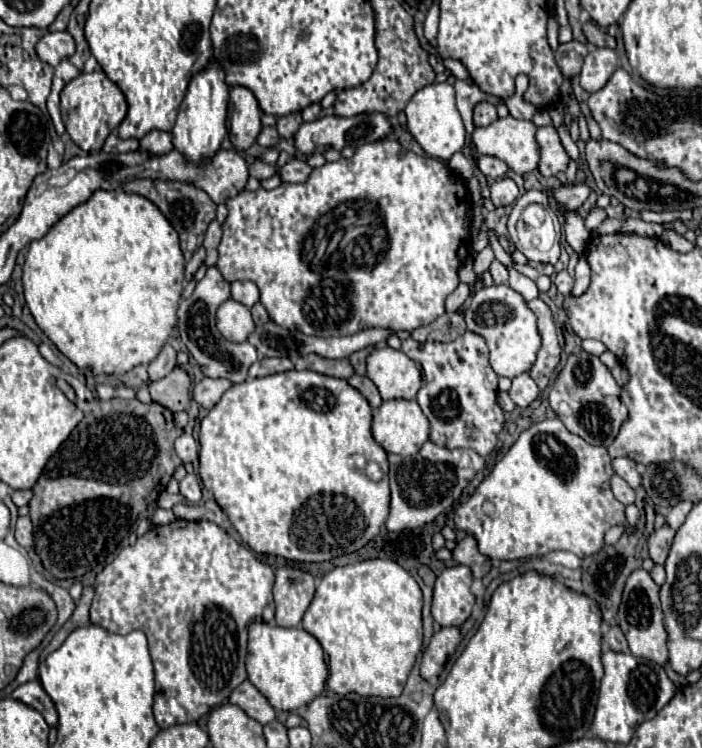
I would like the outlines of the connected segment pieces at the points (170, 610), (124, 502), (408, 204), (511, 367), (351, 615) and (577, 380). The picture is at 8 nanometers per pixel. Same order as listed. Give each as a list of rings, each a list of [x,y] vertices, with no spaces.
[[[173,521],[169,525],[161,525],[161,527],[153,527],[149,529],[143,537],[137,539],[135,545],[129,545],[125,549],[121,549],[121,553],[113,559],[113,563],[109,563],[95,579],[93,589],[95,589],[95,597],[93,597],[93,605],[91,605],[91,623],[99,625],[103,629],[107,629],[109,633],[119,633],[119,635],[127,635],[133,629],[147,629],[147,639],[149,639],[149,651],[151,651],[151,661],[153,661],[153,669],[155,669],[155,701],[153,701],[153,713],[155,713],[155,721],[161,729],[167,729],[171,725],[181,725],[181,723],[195,723],[197,719],[201,719],[203,715],[207,715],[213,707],[225,703],[231,695],[231,691],[241,685],[247,679],[247,671],[245,671],[245,655],[247,655],[247,627],[253,621],[273,621],[275,615],[275,603],[273,603],[273,595],[271,595],[271,587],[273,587],[275,575],[273,569],[265,563],[261,563],[251,549],[239,545],[235,539],[231,539],[221,527],[217,527],[211,521]]]
[[[111,399],[93,401],[83,413],[85,419],[47,461],[39,481],[33,487],[33,499],[29,501],[29,517],[35,531],[35,551],[53,579],[79,579],[97,567],[99,555],[103,551],[115,551],[119,541],[137,521],[139,513],[143,513],[149,503],[155,501],[155,485],[159,493],[161,479],[171,479],[175,467],[183,463],[173,449],[173,441],[181,435],[181,429],[173,425],[173,413],[163,405],[145,405],[137,399]]]
[[[385,139],[381,143],[367,143],[355,151],[351,159],[339,159],[335,163],[325,163],[323,167],[315,169],[313,175],[305,183],[281,183],[277,189],[257,189],[257,191],[241,191],[241,195],[227,201],[229,215],[223,223],[223,239],[219,245],[219,259],[217,269],[221,275],[233,283],[233,281],[253,281],[257,283],[261,291],[261,303],[265,303],[265,309],[269,311],[269,317],[289,329],[305,331],[305,335],[321,335],[321,337],[337,337],[337,335],[353,335],[361,329],[369,327],[383,327],[389,331],[413,331],[417,327],[433,323],[437,317],[445,313],[445,297],[455,291],[459,285],[457,269],[463,263],[463,259],[469,255],[471,235],[469,235],[469,219],[467,213],[471,209],[471,195],[459,175],[455,175],[443,161],[417,155],[413,151],[407,151],[401,147],[395,139]]]
[[[491,285],[479,287],[471,305],[465,311],[465,323],[471,333],[481,335],[487,341],[491,353],[495,353],[495,373],[501,377],[517,377],[535,361],[535,355],[541,347],[541,337],[537,331],[537,319],[527,309],[525,299],[513,291],[509,285]]]
[[[367,559],[355,565],[335,567],[323,575],[317,585],[315,599],[303,615],[303,629],[311,633],[329,655],[327,687],[333,693],[367,695],[367,697],[397,697],[401,695],[407,675],[423,645],[421,625],[423,595],[417,581],[395,561]]]
[[[581,349],[569,355],[565,367],[557,375],[549,391],[549,405],[569,431],[581,435],[587,443],[609,447],[627,417],[627,407],[621,403],[619,393],[621,387],[615,383],[611,371],[601,363],[601,359]]]

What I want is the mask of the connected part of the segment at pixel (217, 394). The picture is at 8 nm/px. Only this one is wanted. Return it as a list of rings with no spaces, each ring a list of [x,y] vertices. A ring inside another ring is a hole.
[[[201,379],[195,387],[193,387],[193,401],[203,407],[203,409],[213,409],[217,399],[221,399],[221,395],[231,387],[231,383],[225,383],[225,379]]]

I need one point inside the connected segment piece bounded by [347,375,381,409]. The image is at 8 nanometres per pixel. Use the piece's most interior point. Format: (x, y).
(362, 384)

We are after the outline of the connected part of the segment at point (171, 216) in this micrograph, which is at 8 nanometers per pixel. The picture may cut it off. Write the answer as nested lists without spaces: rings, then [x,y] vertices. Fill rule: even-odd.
[[[135,179],[133,183],[125,183],[123,189],[127,193],[143,195],[159,207],[159,211],[167,217],[171,227],[179,233],[181,251],[183,251],[185,259],[189,261],[193,257],[193,253],[201,247],[209,223],[215,219],[215,207],[217,205],[209,199],[209,195],[205,195],[205,191],[201,191],[193,185],[185,185],[185,183],[149,183],[149,179]]]

